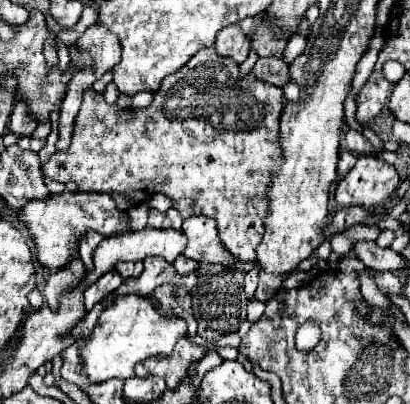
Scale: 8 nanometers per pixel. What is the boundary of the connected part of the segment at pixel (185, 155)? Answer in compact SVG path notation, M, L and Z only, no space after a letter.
M202 47L180 71L168 75L162 87L152 95L150 107L122 109L118 105L108 105L102 93L86 89L74 121L70 147L50 155L48 163L42 165L44 175L60 183L74 181L80 191L108 193L122 211L134 205L134 201L126 199L128 191L140 189L148 195L164 193L172 199L182 219L190 215L216 219L218 235L226 249L240 261L254 261L270 207L268 193L272 171L282 167L282 149L278 147L282 89L256 79L254 71L240 77L240 65L236 61L218 55L216 47Z

